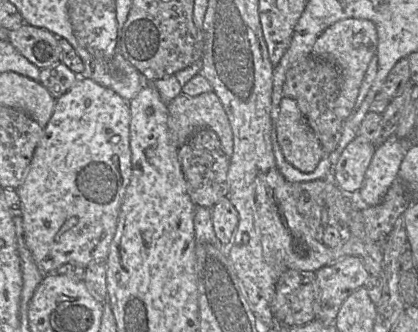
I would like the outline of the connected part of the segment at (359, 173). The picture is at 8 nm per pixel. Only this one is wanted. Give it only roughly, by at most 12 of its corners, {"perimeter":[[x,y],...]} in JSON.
{"perimeter":[[357,135],[332,167],[332,181],[358,192],[375,148]]}

